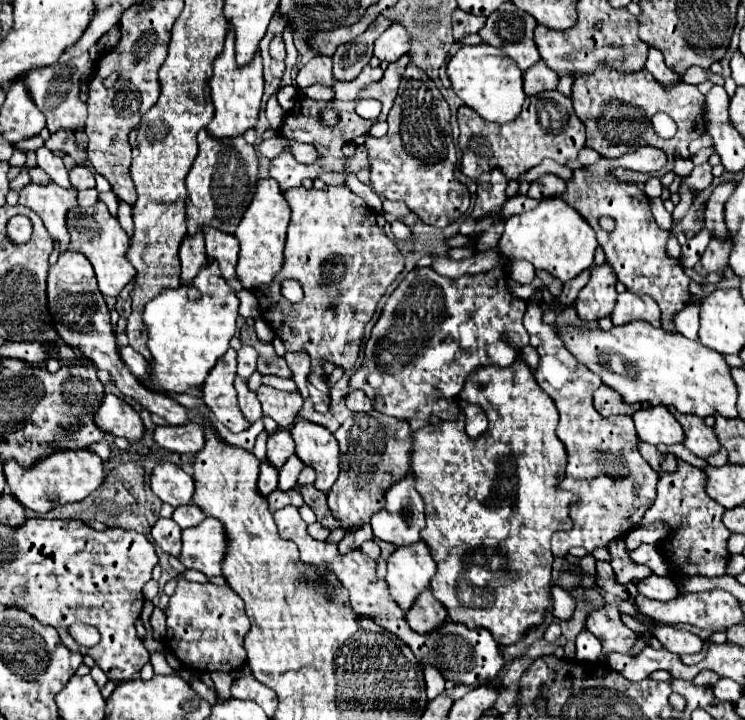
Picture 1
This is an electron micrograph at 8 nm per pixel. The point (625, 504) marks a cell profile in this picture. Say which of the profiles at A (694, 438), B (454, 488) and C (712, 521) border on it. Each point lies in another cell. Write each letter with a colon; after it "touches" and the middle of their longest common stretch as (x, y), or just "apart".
A: apart
B: touches (565, 462)
C: touches (654, 500)

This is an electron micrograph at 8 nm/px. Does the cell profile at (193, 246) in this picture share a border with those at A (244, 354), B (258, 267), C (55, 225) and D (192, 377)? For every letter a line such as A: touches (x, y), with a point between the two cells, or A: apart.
A: apart
B: apart
C: apart
D: touches (196, 273)

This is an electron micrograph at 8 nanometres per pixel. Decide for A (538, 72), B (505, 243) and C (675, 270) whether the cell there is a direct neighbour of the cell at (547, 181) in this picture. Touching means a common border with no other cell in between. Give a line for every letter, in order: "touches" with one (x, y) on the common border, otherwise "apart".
A: apart
B: touches (549, 197)
C: touches (565, 188)

